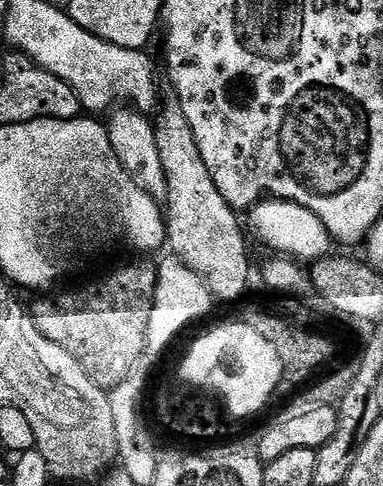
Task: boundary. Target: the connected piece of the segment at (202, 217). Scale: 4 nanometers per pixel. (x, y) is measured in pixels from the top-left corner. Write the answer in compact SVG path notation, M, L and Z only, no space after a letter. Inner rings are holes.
M170 96L167 102L165 99L164 105L153 119L153 124L156 149L166 177L164 217L169 249L174 249L171 250L173 257L180 259L184 265L192 268L192 272L202 277L202 281L219 303L234 302L245 292L246 285L250 282L250 250L246 247L246 238L242 235L241 224L238 223L239 215L234 207L228 204L228 200L220 196L220 188L216 188L208 172L208 164L204 164L204 156L200 156L200 148L196 148L196 136L188 124L188 116L184 116L180 108L177 97Z

